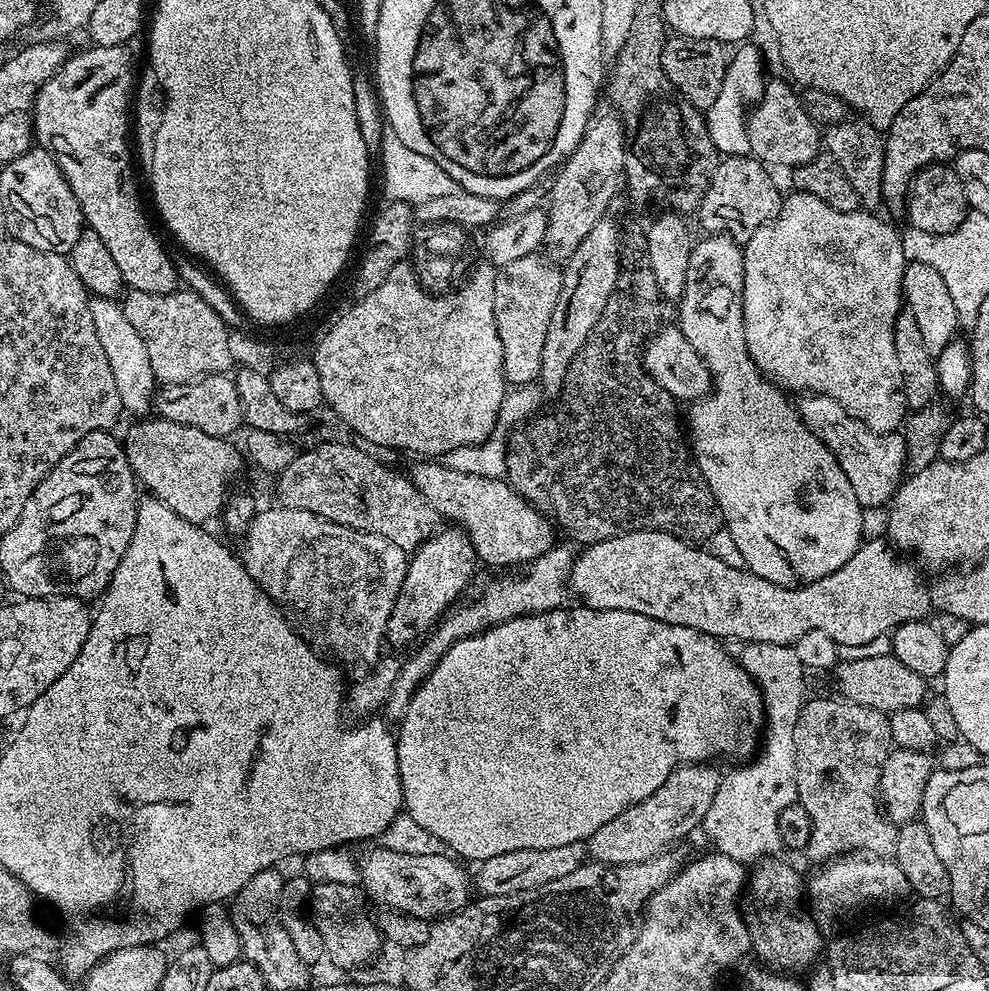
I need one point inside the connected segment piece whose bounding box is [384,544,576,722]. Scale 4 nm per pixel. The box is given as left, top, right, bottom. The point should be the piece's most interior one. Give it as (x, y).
(545, 586)

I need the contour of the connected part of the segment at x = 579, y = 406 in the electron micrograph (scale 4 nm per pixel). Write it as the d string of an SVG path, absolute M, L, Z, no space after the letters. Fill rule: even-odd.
M640 258L633 264L625 263L620 269L620 277L616 283L614 294L610 294L610 302L606 302L606 310L602 310L602 318L598 318L594 330L590 330L590 338L586 338L586 346L582 346L582 350L576 355L570 370L566 374L564 390L558 397L560 408L554 409L549 416L537 415L531 422L525 423L519 430L513 431L507 440L505 470L508 483L525 500L537 506L543 506L545 509L552 508L553 513L551 512L551 515L557 521L560 519L564 523L565 530L578 543L582 544L581 546L597 544L603 540L614 538L618 534L626 534L634 530L658 530L659 532L674 534L679 540L708 542L724 523L724 516L720 513L718 502L714 498L710 486L704 481L700 467L696 465L690 451L690 444L686 439L685 429L682 427L682 416L676 413L676 407L678 407L676 397L671 396L653 376L649 376L644 370L642 349L649 337L659 332L662 327L660 304L662 305L662 297L658 290L658 282L654 278L654 270L650 270L647 259Z

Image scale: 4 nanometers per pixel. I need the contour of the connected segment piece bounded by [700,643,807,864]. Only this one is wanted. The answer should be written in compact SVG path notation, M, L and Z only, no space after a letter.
M745 643L741 648L738 659L747 673L764 687L765 721L764 739L759 754L740 768L727 770L721 775L719 788L710 802L706 818L701 824L701 831L712 842L711 847L727 857L746 864L772 858L783 851L779 830L779 816L783 810L799 801L797 794L797 751L794 743L794 726L797 725L798 715L806 703L806 686L804 676L806 669L801 666L798 654L793 645L776 643Z

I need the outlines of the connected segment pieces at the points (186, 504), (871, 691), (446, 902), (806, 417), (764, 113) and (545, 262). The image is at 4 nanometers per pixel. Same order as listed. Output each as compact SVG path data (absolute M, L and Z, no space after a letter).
M144 418L132 428L132 433L126 439L126 451L128 461L132 467L132 472L136 475L137 481L141 485L148 487L147 491L151 495L157 496L170 510L182 518L189 520L191 524L203 525L204 520L212 520L221 515L224 511L225 503L233 487L232 479L240 472L241 449L232 445L231 439L222 437L212 437L203 433L202 430L194 426L176 424L174 421L163 418Z
M881 652L874 658L868 659L843 659L833 668L832 678L839 691L837 693L845 701L878 709L885 714L921 707L930 690L926 686L928 682L924 676L908 669L890 652Z
M383 846L372 847L376 848L365 854L364 861L361 859L358 867L360 884L365 896L373 905L381 904L381 909L405 912L414 918L435 922L442 916L451 916L469 904L470 876L469 873L468 876L464 873L463 863L440 852L419 856L402 854L398 850L390 850Z
M804 394L799 397L800 421L834 454L834 458L850 481L861 507L871 510L887 505L899 488L906 465L906 446L899 431L875 432L846 410L834 398Z
M769 79L764 85L764 91L759 93L756 109L747 113L748 137L750 138L750 153L755 156L761 164L773 166L777 164L780 168L791 170L810 162L814 157L821 155L822 152L822 132L821 129L812 121L806 111L803 110L797 89L793 87L787 79Z
M540 254L518 258L516 262L503 265L497 271L494 282L494 322L498 326L498 338L502 338L504 378L509 385L531 385L539 381L542 370L542 345L546 342L550 314L554 314L554 306L562 290L563 277L563 271L553 261Z

